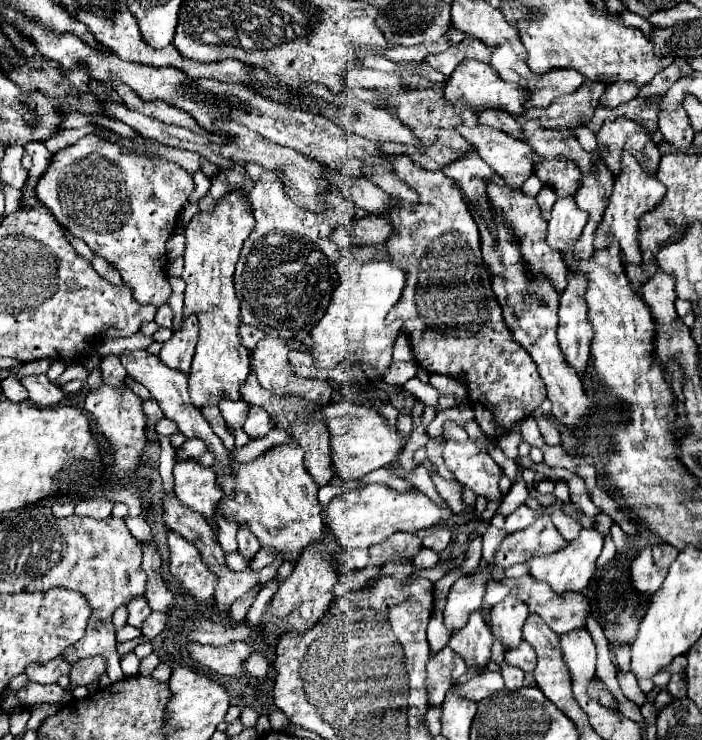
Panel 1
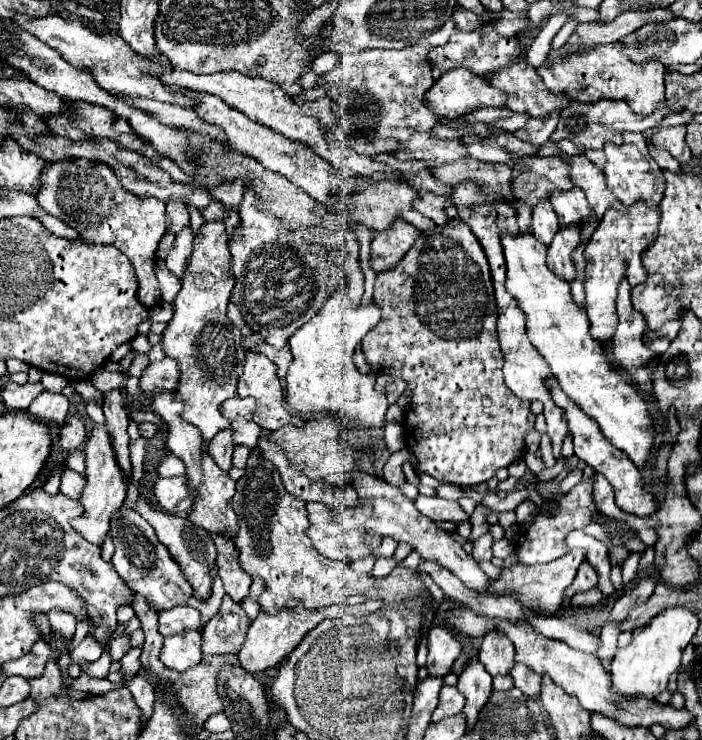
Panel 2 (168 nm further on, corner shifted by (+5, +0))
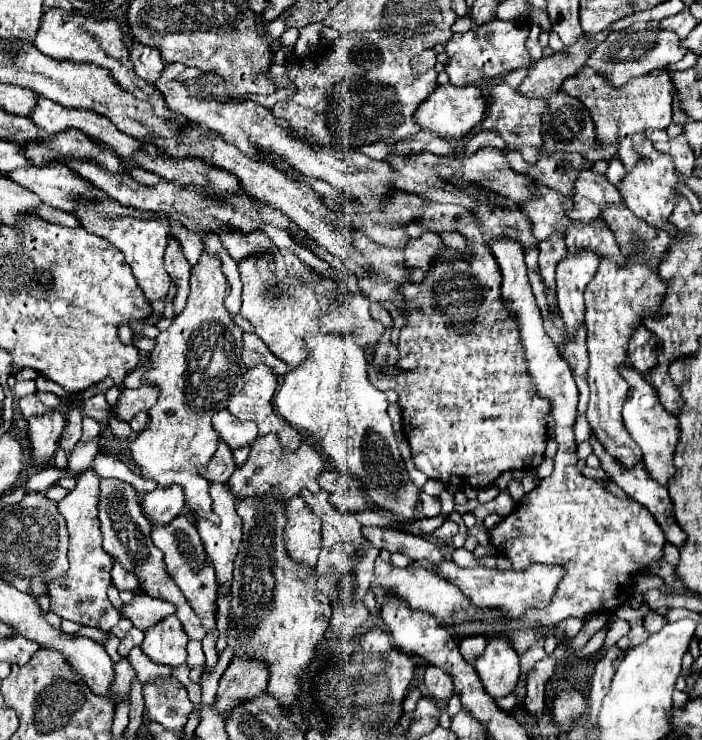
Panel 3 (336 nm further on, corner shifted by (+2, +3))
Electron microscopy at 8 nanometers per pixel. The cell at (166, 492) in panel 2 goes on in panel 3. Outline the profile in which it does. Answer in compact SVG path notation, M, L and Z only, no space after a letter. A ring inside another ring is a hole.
M180 485L158 487L144 495L144 509L156 523L170 523L184 509L184 489Z

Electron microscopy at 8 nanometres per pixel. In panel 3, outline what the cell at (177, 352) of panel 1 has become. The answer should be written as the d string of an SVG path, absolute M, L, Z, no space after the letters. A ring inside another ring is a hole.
M142 385L140 389L124 389L116 407L114 417L122 421L130 421L136 413L148 411L160 397L160 389L156 385Z

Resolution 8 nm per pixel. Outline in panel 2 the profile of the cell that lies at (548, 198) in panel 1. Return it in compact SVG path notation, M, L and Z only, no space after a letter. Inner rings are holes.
M549 200L537 204L533 208L533 236L537 236L537 240L541 240L541 244L551 244L553 236L557 234L559 230L559 224L557 224L557 216L549 204Z

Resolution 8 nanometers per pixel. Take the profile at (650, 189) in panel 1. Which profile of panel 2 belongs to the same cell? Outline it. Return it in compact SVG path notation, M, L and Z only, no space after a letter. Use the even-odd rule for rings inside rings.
M637 204L633 208L627 208L625 214L617 210L607 210L605 218L599 222L597 230L589 238L589 244L585 246L585 310L591 322L591 336L597 342L609 342L617 328L617 288L623 278L629 280L631 286L645 282L645 266L641 262L641 256L645 248L655 240L657 236L657 224L659 224L659 210L649 208L645 204Z

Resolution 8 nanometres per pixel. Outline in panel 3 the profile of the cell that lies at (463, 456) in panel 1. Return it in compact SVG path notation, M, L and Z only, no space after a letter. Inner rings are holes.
M470 243L470 257L438 259L430 265L430 271L426 273L424 281L420 281L420 283L406 281L398 287L398 291L402 293L402 303L404 303L398 309L406 317L406 325L400 329L400 337L398 337L398 345L396 345L398 353L400 353L396 367L400 369L400 373L386 375L380 369L370 369L368 379L374 387L378 387L382 391L392 389L400 395L398 405L402 409L402 429L404 429L404 435L410 443L416 469L422 471L424 475L428 475L430 479L442 481L444 485L452 485L452 487L470 485L476 489L492 485L504 471L512 471L512 469L532 471L532 469L536 469L542 463L542 455L546 449L544 415L548 413L548 401L540 401L540 397L534 397L536 393L532 393L532 385L528 385L528 373L524 369L524 349L520 349L520 341L516 337L516 325L512 325L512 321L508 321L508 309L504 309L504 305L500 305L500 269L496 265L496 259L492 257L492 251L486 245Z

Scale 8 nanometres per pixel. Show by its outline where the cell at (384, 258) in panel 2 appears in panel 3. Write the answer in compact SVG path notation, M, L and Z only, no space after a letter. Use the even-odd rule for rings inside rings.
M424 233L420 239L408 239L402 247L404 251L404 263L410 269L412 281L422 281L424 273L428 273L428 263L432 263L436 257L440 257L442 251L442 239L436 233Z

